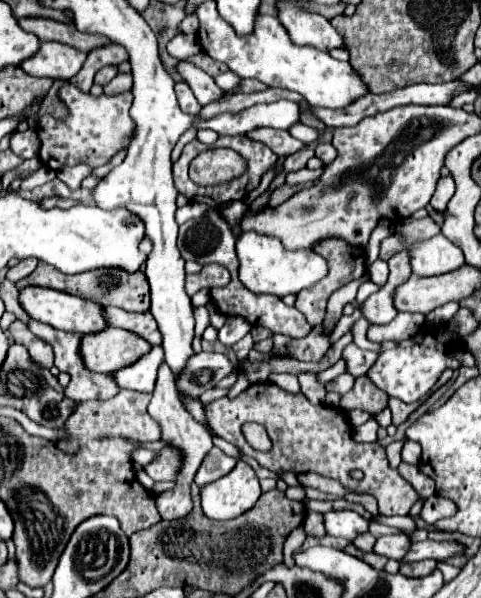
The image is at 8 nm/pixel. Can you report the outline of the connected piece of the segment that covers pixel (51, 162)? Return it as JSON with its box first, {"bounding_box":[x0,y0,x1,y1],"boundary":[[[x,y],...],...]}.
{"bounding_box":[38,82,136,170],"boundary":[[[70,82],[60,88],[60,98],[68,106],[68,118],[56,120],[52,116],[44,116],[38,122],[38,138],[40,138],[40,160],[44,166],[52,170],[62,170],[64,166],[78,166],[80,162],[98,168],[108,164],[120,150],[126,150],[134,138],[136,124],[132,122],[128,110],[132,106],[132,94],[122,92],[116,96],[90,96],[76,90]]]}

